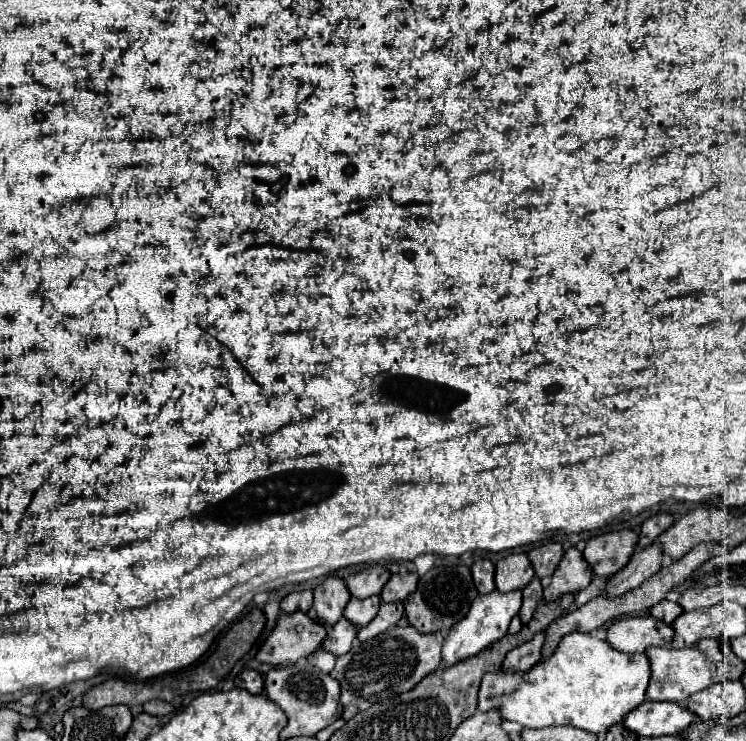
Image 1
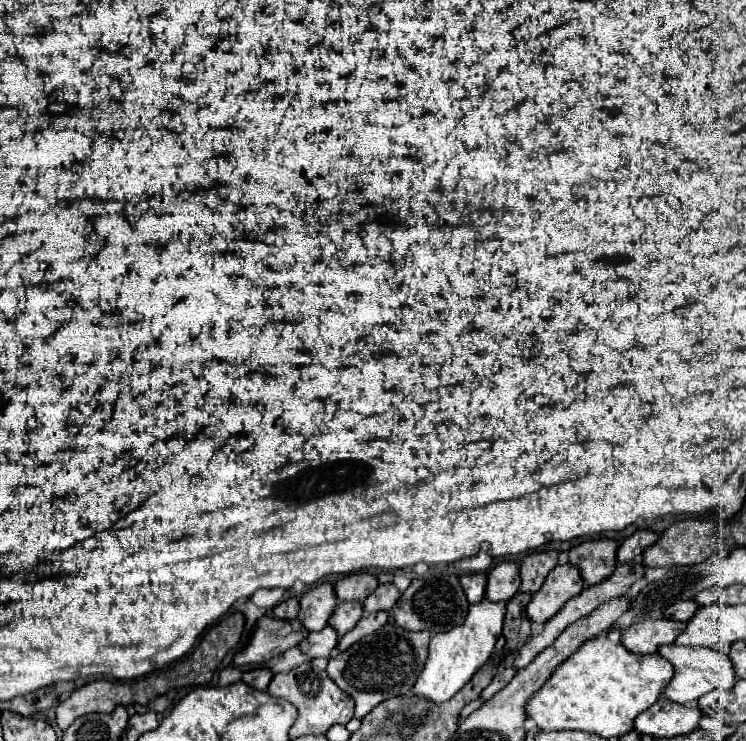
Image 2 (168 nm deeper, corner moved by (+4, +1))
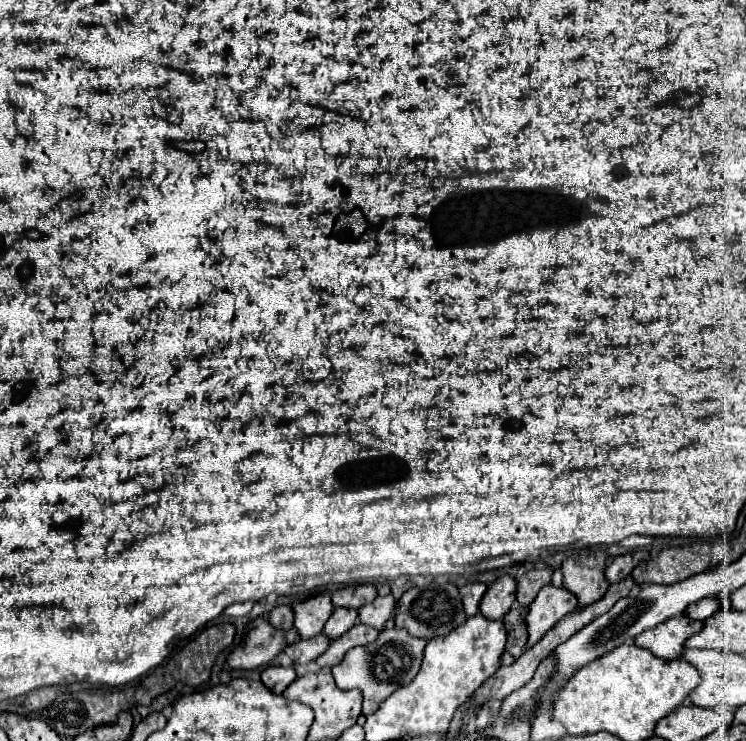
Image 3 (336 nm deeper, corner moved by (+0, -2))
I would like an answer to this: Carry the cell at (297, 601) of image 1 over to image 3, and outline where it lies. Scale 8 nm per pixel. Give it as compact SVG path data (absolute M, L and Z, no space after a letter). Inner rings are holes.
M276 605L270 611L270 623L274 627L282 627L282 629L292 629L292 621L294 621L294 613L290 609L290 605Z

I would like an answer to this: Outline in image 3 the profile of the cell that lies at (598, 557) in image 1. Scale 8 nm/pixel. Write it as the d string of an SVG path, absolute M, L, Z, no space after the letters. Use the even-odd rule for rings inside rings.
M596 551L590 555L572 555L562 563L562 585L578 597L580 609L602 599L606 593L606 559L608 555L604 551Z

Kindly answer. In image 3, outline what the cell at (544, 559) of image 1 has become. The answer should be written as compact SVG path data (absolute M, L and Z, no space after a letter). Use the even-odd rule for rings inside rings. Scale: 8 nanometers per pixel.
M546 567L546 569L532 569L528 571L522 579L518 579L518 589L516 589L516 601L520 605L530 605L538 591L550 583L550 577L552 577L552 569Z

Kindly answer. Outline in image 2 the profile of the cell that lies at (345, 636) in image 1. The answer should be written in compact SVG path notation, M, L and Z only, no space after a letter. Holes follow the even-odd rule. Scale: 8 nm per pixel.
M326 626L320 632L310 632L306 640L302 640L302 644L298 644L298 648L308 656L308 658L328 658L330 652L338 646L338 634L334 628Z

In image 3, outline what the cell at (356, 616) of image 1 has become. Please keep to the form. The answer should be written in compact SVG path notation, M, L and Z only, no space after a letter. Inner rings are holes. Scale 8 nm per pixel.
M334 609L330 619L326 621L326 627L322 633L326 633L326 637L330 639L336 639L340 635L344 635L354 623L356 623L356 617L358 617L358 611L356 609Z

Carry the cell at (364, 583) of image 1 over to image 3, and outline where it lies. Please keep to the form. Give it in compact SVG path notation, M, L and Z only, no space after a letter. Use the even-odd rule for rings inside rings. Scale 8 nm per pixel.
M350 585L342 587L332 595L334 607L350 607L350 609L360 609L362 605L370 603L376 597L376 587L374 585Z

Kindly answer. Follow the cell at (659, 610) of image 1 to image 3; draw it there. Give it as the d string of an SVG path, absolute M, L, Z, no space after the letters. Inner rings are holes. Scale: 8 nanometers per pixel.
M710 597L710 599L702 599L702 601L698 601L698 603L692 603L692 605L686 609L686 615L688 615L690 619L704 621L704 619L708 619L710 615L714 615L718 609L720 609L720 599Z

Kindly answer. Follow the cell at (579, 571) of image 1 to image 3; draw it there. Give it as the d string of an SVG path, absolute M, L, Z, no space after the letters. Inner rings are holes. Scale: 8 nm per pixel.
M546 585L534 603L530 605L526 623L528 623L528 645L538 643L562 617L572 613L578 607L578 599L564 587Z

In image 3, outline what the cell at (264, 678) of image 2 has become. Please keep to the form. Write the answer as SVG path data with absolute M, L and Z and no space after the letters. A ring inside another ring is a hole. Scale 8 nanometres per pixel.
M268 667L262 671L262 683L274 691L274 693L284 693L284 689L296 679L294 667Z

